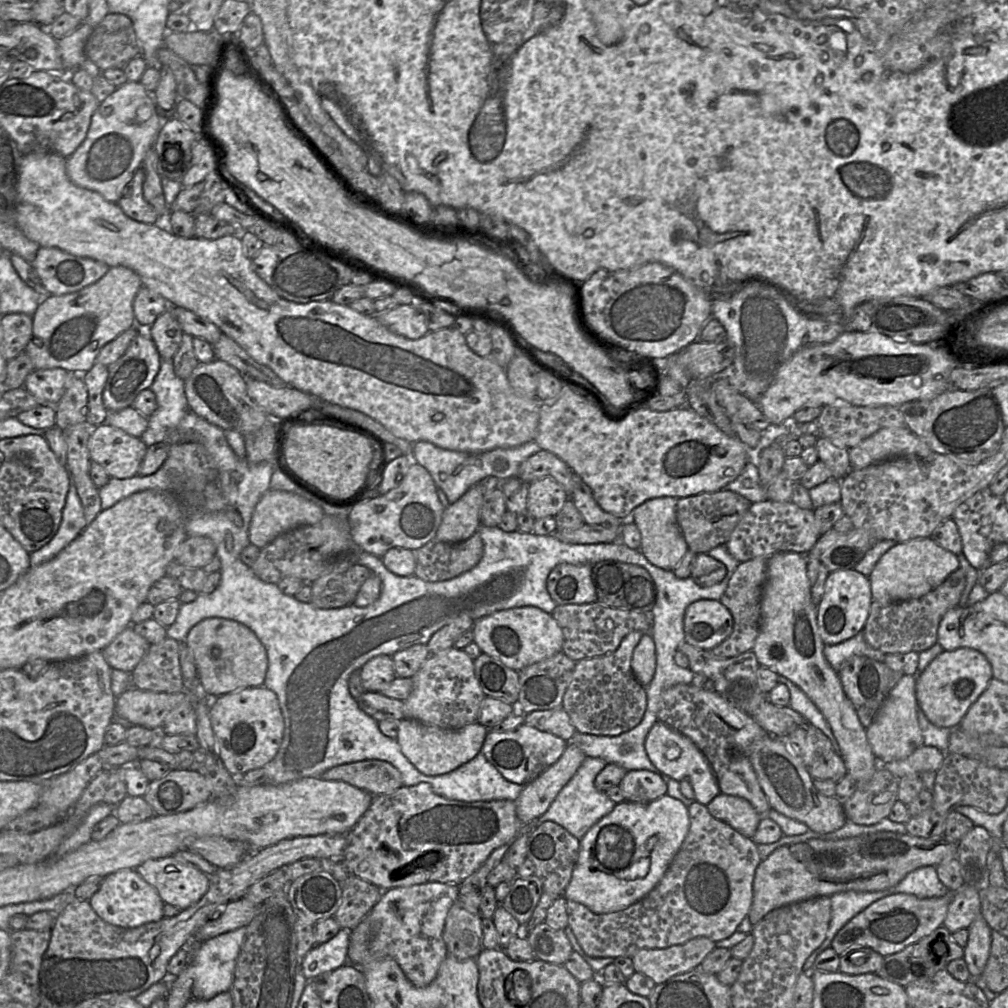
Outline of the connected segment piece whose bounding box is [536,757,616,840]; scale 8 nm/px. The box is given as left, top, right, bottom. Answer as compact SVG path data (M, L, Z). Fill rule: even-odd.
M586 757L574 776L554 798L548 809L536 820L537 826L542 822L552 821L580 840L594 824L609 814L616 803L606 795L605 791L599 791L594 786L595 777L606 764L601 758Z

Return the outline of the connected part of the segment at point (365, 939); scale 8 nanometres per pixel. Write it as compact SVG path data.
M436 881L406 887L394 887L383 891L379 901L370 912L351 930L347 962L362 968L374 960L391 958L397 962L414 986L425 987L429 985L448 955L443 941L443 930L447 914L457 900L459 900L458 885Z

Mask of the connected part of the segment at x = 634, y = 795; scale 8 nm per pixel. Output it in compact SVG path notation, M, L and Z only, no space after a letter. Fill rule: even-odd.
M629 770L619 783L625 801L646 803L667 793L667 785L656 773L648 770Z

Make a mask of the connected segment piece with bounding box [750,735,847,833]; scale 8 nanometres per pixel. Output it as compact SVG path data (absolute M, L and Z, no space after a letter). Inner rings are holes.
M769 735L755 745L750 761L758 782L766 795L769 805L779 813L806 824L811 831L830 833L842 828L847 819L843 801L837 797L826 797L813 784L808 768L792 755L780 738Z

